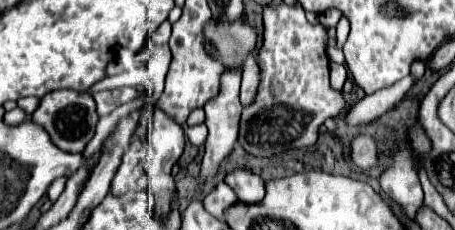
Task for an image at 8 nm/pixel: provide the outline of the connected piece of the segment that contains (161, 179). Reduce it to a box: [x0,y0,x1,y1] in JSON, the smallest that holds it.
[145,109,185,211]

